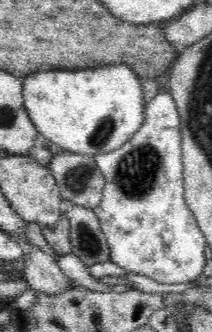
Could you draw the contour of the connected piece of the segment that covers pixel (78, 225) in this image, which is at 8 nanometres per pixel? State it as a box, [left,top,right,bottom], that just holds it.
[61,199,110,266]

